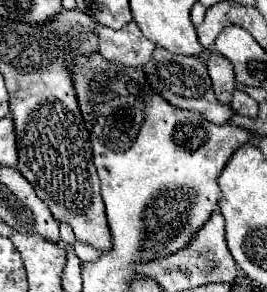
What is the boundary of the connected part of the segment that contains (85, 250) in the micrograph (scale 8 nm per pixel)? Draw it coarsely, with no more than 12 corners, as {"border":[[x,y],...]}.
{"border":[[75,242],[75,252],[81,262],[97,260],[103,252],[91,244]]}

